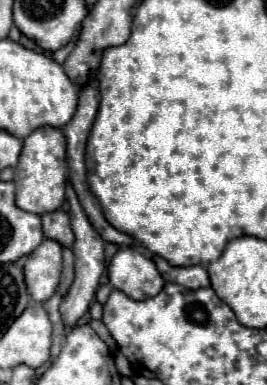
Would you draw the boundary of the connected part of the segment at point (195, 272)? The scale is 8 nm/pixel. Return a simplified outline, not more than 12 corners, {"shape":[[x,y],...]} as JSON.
{"shape":[[154,257],[158,271],[168,283],[186,289],[208,287],[206,267],[172,267]]}

